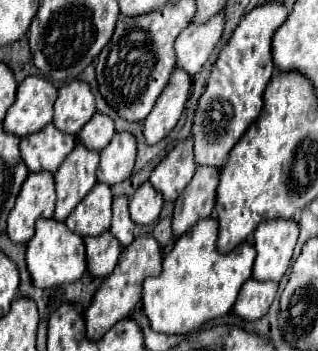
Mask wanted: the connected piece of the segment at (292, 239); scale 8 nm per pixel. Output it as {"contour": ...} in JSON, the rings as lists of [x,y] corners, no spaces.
{"contour":[[[265,221],[253,233],[257,251],[253,279],[279,283],[289,269],[293,249],[299,237],[295,221]]]}

